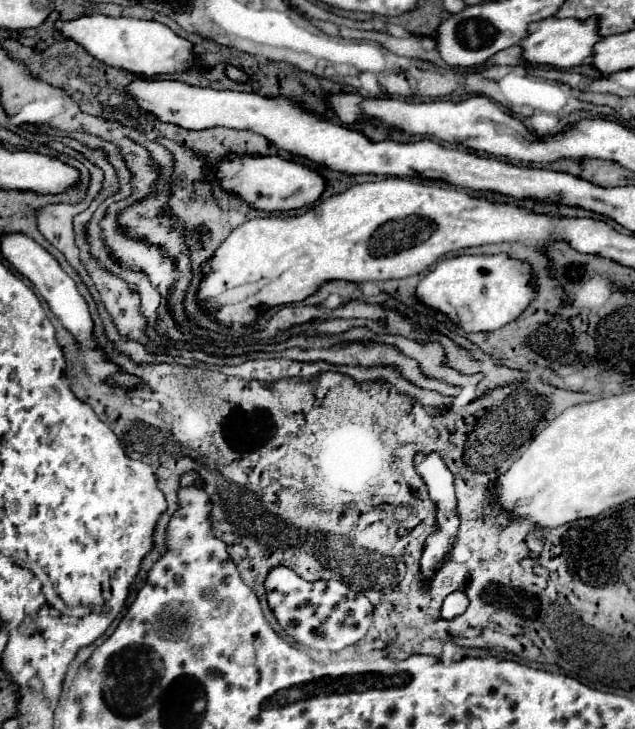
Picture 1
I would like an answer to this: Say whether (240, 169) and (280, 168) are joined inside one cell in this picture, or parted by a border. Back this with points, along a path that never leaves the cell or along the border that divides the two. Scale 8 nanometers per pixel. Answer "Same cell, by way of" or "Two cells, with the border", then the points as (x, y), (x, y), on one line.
Same cell, by way of (260, 175)

